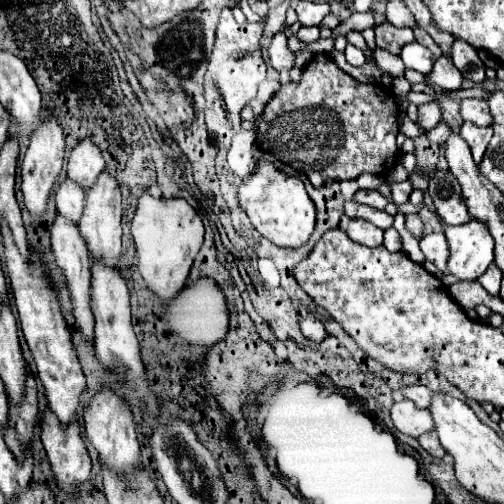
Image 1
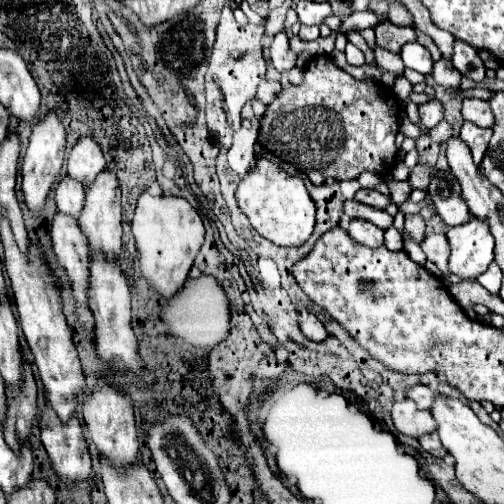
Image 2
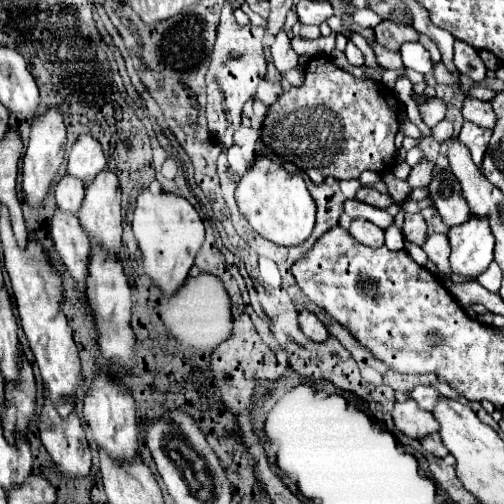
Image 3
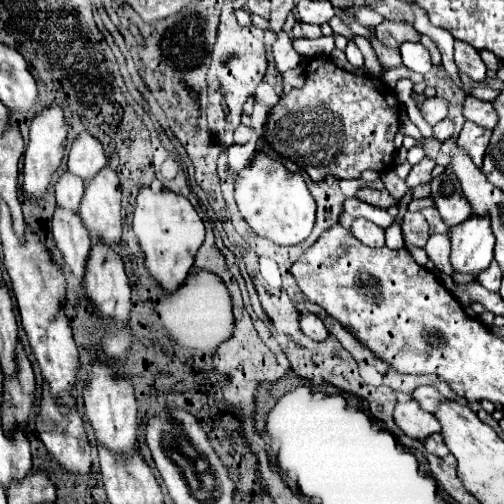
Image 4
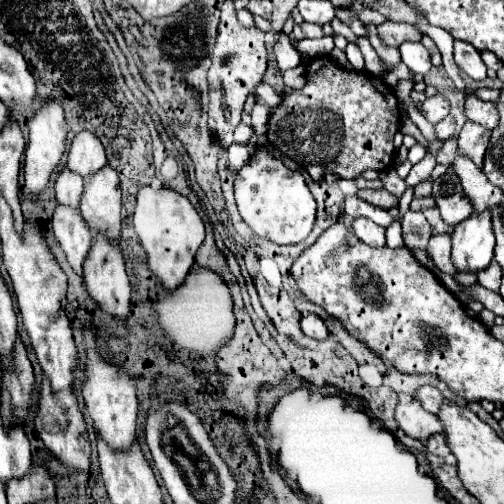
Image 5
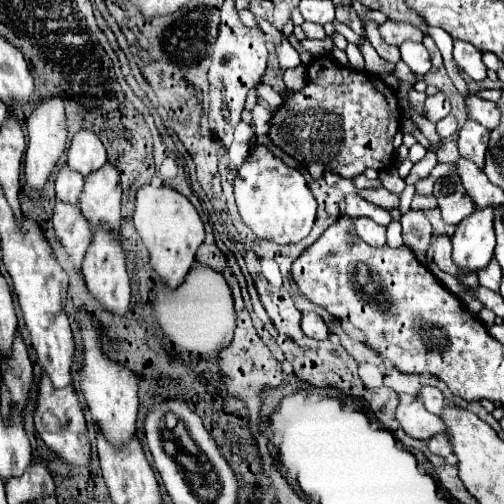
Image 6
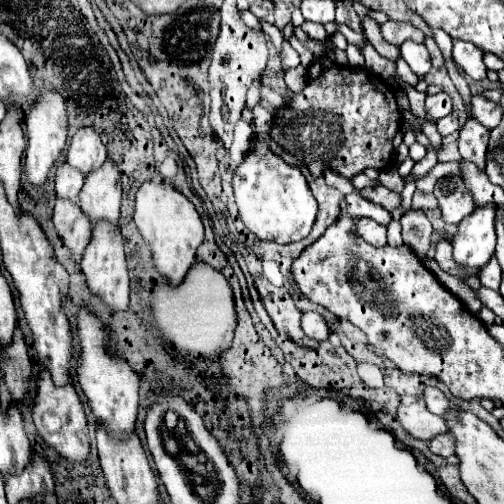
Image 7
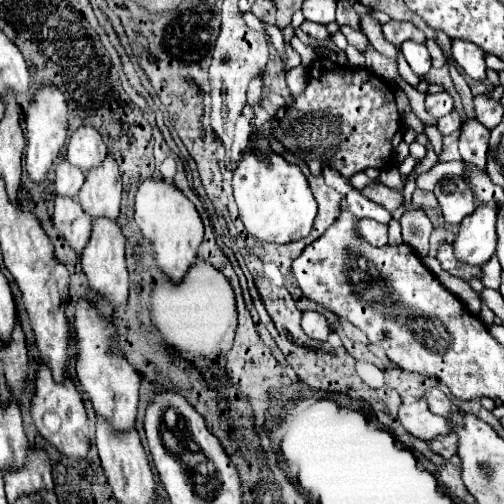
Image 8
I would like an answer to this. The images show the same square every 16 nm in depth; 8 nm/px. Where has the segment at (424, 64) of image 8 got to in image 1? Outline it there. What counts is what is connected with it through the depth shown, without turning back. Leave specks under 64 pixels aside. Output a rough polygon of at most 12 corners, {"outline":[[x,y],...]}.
{"outline":[[410,42],[400,58],[406,68],[428,74],[432,70],[432,52]]}

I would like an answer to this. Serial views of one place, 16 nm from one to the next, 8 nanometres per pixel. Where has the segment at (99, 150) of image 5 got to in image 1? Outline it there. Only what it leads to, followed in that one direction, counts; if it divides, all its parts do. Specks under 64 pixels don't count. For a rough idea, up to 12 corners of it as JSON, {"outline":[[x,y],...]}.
{"outline":[[88,138],[68,160],[68,178],[84,192],[96,184],[104,158]]}

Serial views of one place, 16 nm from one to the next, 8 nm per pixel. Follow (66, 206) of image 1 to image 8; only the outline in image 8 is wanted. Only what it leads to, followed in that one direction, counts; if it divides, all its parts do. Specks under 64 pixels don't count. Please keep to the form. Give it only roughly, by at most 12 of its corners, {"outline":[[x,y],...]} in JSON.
{"outline":[[66,160],[56,166],[56,194],[76,200],[84,174]]}

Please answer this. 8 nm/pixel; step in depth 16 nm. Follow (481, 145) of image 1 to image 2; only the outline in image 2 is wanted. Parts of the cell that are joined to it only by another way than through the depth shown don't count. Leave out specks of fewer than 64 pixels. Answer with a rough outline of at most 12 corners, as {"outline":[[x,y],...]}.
{"outline":[[464,122],[460,138],[480,164],[492,128]]}

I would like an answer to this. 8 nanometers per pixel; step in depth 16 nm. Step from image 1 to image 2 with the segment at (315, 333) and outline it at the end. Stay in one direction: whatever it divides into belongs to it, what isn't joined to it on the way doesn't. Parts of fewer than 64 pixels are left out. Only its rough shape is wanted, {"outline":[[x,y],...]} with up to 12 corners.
{"outline":[[314,314],[300,318],[300,330],[308,340],[324,340],[322,322]]}

